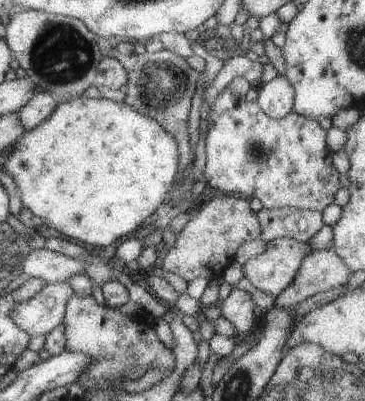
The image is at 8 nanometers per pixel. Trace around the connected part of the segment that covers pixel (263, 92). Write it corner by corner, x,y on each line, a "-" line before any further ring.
276,76
271,82
258,87
257,104
260,109
274,119
282,119
293,111
295,89
282,76

